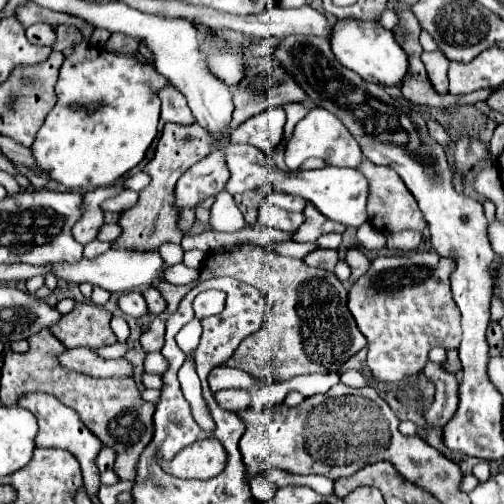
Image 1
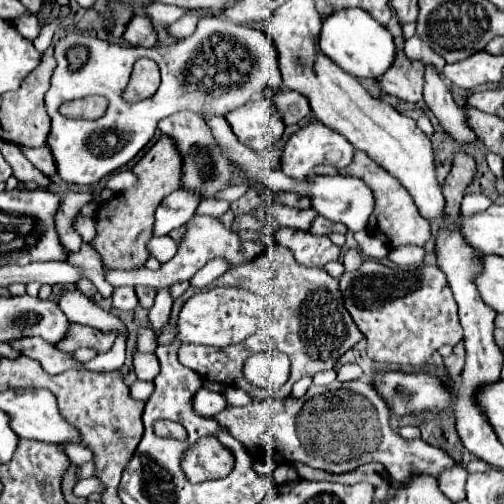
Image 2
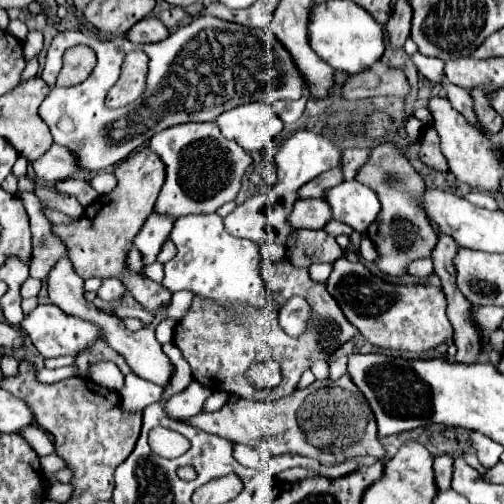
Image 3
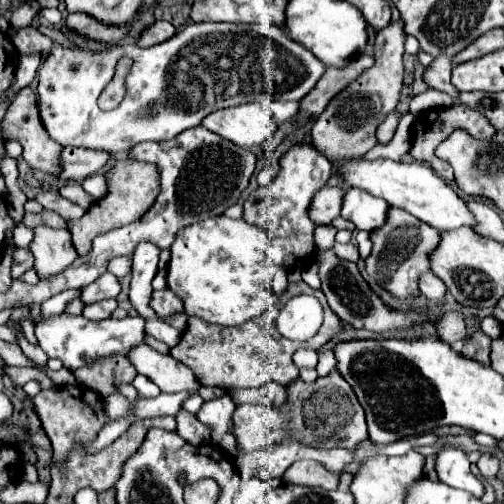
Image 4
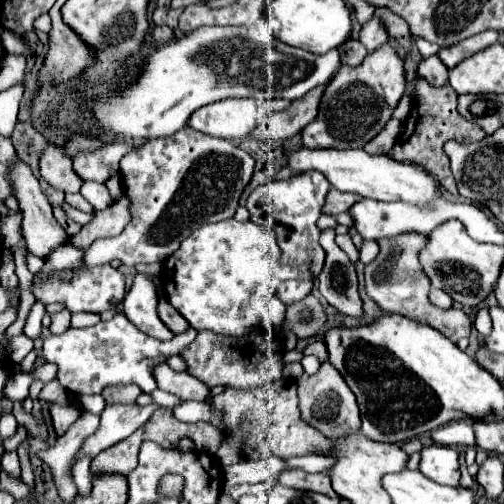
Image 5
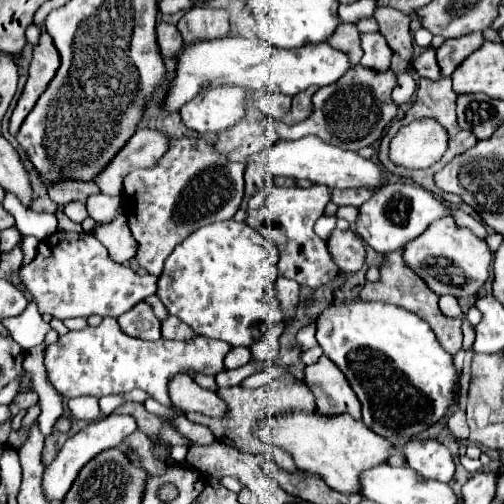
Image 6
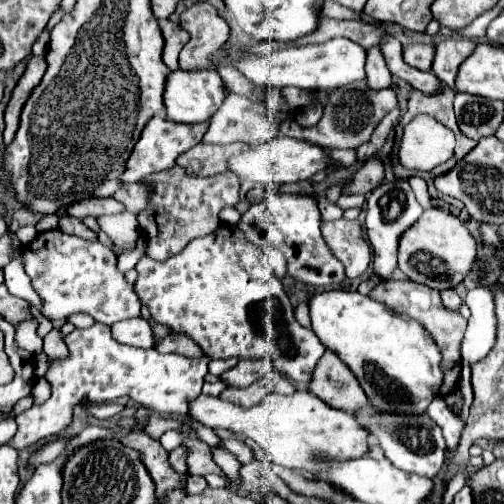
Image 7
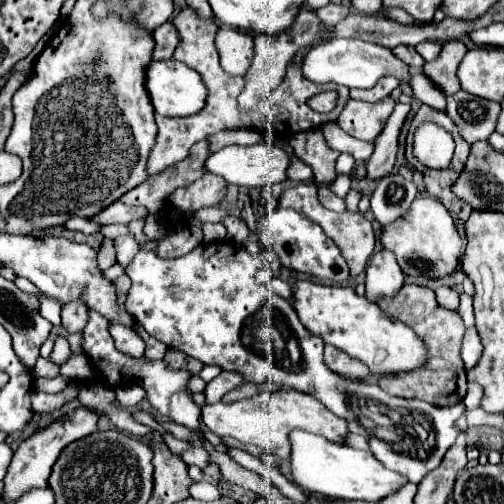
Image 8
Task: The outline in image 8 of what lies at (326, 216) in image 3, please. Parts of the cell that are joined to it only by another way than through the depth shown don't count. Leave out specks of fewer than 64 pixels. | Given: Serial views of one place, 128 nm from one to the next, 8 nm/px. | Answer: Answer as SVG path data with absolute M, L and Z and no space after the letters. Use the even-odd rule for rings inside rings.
M396 104L394 112L390 114L384 130L380 136L374 140L374 154L368 160L368 180L380 180L388 176L394 168L396 160L396 150L398 150L398 134L404 124L404 118L408 114L410 106L408 104Z

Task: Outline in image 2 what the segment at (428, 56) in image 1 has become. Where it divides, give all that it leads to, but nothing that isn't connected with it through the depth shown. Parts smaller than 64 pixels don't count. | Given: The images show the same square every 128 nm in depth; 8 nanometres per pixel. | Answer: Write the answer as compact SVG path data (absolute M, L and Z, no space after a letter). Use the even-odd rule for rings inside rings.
M426 66L424 72L424 102L436 114L444 130L460 144L472 144L474 132L466 126L462 108L454 102L450 90L442 82L438 70L434 66Z

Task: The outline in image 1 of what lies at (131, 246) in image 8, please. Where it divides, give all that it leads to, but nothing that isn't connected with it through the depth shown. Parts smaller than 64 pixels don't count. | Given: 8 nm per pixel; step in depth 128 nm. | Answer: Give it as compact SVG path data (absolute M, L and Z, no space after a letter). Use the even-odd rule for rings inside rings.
M136 172L136 174L132 174L132 176L128 176L128 178L124 180L124 186L126 186L128 190L136 190L136 192L144 190L148 184L150 184L150 176L148 176L146 172Z

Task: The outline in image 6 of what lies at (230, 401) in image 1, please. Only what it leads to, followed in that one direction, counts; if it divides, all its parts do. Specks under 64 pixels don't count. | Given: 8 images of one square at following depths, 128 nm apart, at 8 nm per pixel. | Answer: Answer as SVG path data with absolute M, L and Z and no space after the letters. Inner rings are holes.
M110 414L110 416L100 418L100 420L90 422L84 430L80 430L72 438L68 438L68 442L62 446L62 450L54 458L54 462L50 466L46 466L46 470L44 470L44 492L46 492L46 498L50 502L52 500L62 500L66 496L66 492L70 490L72 482L76 480L78 472L84 468L84 464L88 464L94 456L98 456L100 452L104 452L108 448L118 448L122 444L122 440L126 436L130 436L134 430L136 430L134 416Z

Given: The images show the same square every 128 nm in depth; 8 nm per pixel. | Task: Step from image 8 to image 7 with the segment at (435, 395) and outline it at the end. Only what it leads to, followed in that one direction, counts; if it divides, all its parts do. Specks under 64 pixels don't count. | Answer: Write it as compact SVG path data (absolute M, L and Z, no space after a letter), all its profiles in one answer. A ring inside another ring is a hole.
M384 280L374 290L370 290L368 296L372 300L378 300L378 302L388 304L388 308L392 308L394 312L406 314L406 316L418 320L420 324L424 324L424 328L432 334L434 342L438 344L438 348L442 352L442 368L444 370L450 368L450 378L454 378L454 384L458 382L460 342L464 338L466 320L460 314L454 314L454 312L444 310L442 304L440 304L440 294L438 292L432 292L432 288L424 288L424 284L416 284L412 280Z

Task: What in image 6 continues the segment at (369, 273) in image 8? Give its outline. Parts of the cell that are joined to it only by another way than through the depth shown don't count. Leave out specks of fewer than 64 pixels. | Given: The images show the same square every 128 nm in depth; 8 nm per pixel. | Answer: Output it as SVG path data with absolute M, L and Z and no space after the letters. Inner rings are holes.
M388 184L388 188L380 188L380 192L374 192L370 200L366 200L358 210L356 220L356 232L362 236L366 244L370 244L376 252L382 256L388 252L394 252L396 248L406 246L410 240L418 238L434 220L448 216L452 210L444 206L438 198L432 196L422 186L416 184Z

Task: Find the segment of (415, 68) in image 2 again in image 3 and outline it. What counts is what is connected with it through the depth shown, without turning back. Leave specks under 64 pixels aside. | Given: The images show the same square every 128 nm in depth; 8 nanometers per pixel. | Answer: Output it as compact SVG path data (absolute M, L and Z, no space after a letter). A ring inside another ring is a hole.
M382 62L368 68L368 72L360 72L350 76L344 84L344 98L372 98L372 96L400 96L404 98L410 92L410 84L406 74L400 68L390 68Z

